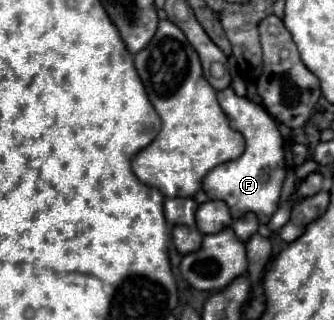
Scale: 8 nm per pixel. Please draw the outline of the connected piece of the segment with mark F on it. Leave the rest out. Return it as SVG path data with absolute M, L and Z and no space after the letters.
M224 88L218 92L218 102L226 116L230 118L232 126L242 132L246 140L246 150L240 158L224 162L210 170L204 178L204 192L210 200L222 200L228 204L232 218L240 218L246 212L256 212L260 224L268 224L272 214L278 208L282 182L286 178L284 170L284 142L278 132L274 118L254 100L246 96L236 96L232 88Z

